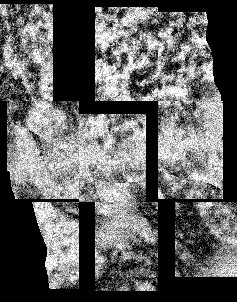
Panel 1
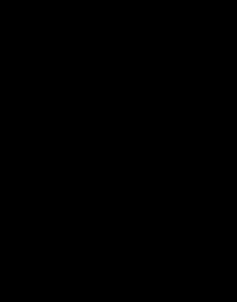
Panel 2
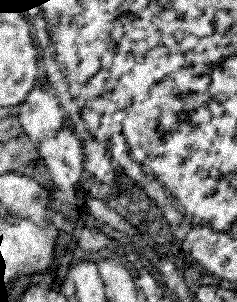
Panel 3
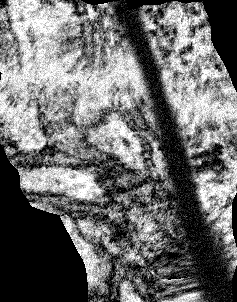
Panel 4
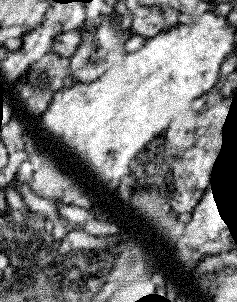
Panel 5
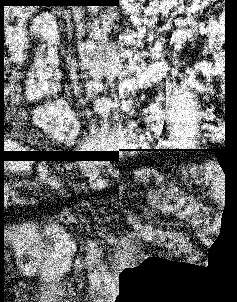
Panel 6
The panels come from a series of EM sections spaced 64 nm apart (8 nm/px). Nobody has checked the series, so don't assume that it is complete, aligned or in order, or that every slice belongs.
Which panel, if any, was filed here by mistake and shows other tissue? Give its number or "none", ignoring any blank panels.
5

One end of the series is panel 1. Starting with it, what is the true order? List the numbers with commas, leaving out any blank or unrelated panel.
1, 3, 4, 6

